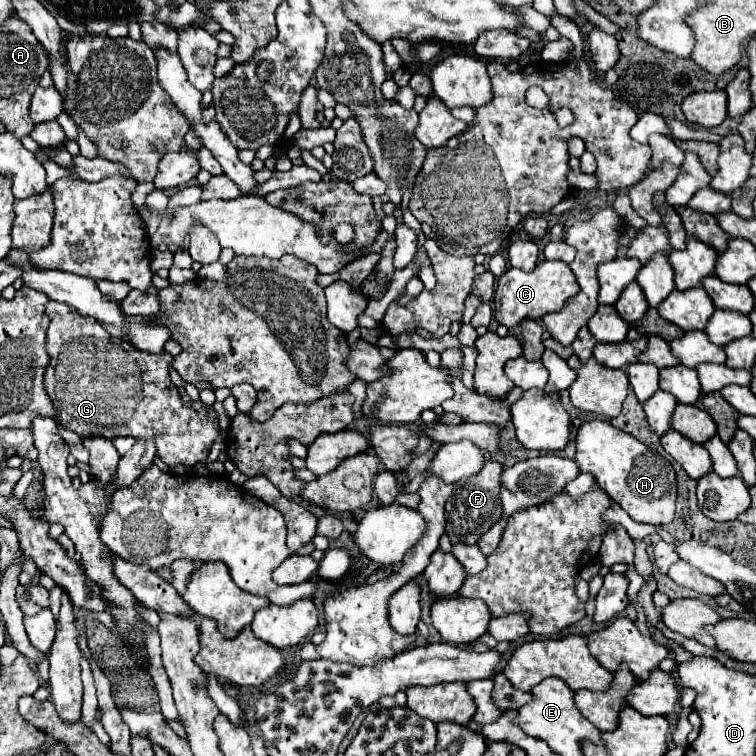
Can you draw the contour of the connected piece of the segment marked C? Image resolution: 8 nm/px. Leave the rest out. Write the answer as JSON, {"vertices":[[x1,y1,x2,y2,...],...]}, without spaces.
{"vertices":[[545,260,545,262,537,264,537,268,533,272,529,272,529,274,521,272,517,268,509,268,497,280,495,296,501,296,501,304,495,310,495,318,497,318,499,324,503,324,507,328,517,326,525,318,539,320,541,316,545,316,549,312,561,310,565,300,575,296,577,290,579,290,579,284,577,284,575,276,571,274,571,268,561,260,551,260,551,262]]}

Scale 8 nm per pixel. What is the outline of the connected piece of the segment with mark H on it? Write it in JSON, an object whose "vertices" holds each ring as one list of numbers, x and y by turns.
{"vertices":[[603,420,585,422,577,432,575,462,581,472,595,476,597,484,617,502,635,522,663,526,675,516,675,470,667,458,633,438,631,434]]}

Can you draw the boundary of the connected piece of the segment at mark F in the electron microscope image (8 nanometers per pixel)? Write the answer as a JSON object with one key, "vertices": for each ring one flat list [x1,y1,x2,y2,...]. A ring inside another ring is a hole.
{"vertices":[[485,460,483,468,477,474,463,478,463,480,453,484,453,494,451,494,451,498,447,500,447,506,445,506,445,520,447,520,445,532,449,534,453,544,457,544,457,542,477,544,481,534,491,524,495,524,503,518,501,500,499,500,501,472,503,472,503,466,497,460]]}

